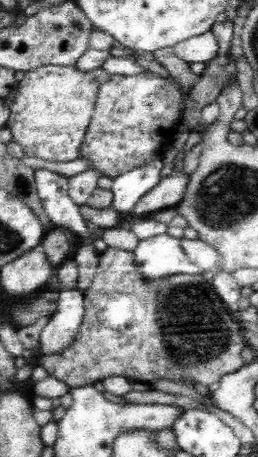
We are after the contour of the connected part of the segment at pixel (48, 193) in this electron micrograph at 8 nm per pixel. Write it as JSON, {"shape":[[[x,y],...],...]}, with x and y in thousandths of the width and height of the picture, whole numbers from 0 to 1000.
{"shape":[[[178,372],[140,374],[132,394],[167,462],[202,490],[217,499],[248,497],[275,505],[298,532],[337,530],[357,508],[329,492],[310,451],[264,429],[264,389]]]}

